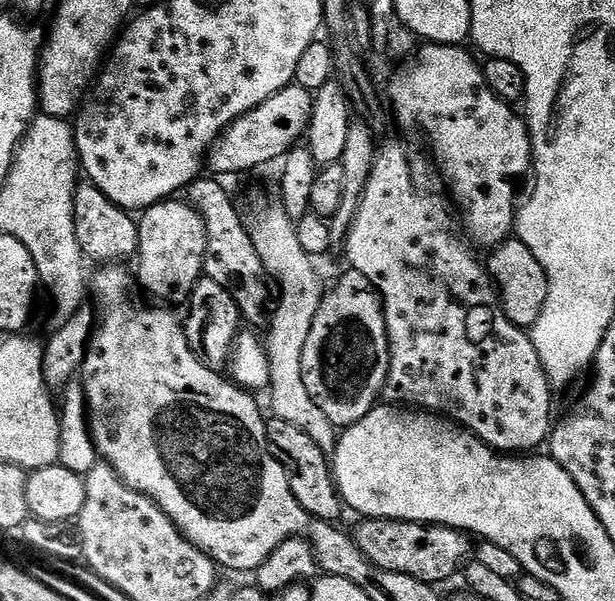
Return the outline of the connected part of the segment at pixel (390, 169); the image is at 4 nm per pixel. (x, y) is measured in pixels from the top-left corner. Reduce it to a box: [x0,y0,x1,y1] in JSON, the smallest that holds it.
[343,140,553,454]

